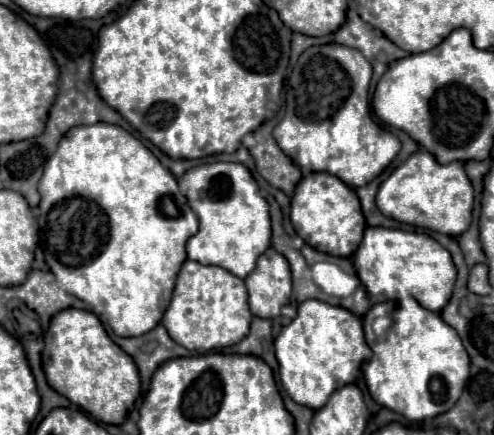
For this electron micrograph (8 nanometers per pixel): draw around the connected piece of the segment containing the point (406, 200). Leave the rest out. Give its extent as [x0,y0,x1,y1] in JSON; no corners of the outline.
[376,153,474,237]

